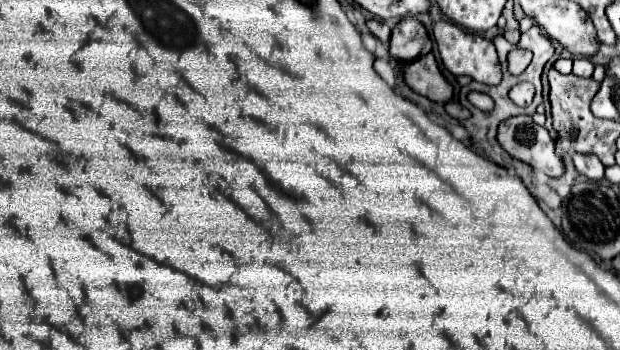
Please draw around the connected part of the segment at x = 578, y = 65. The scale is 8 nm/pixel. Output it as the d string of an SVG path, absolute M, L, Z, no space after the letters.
M575 58L573 60L573 74L581 78L591 78L593 74L593 64L587 58Z

